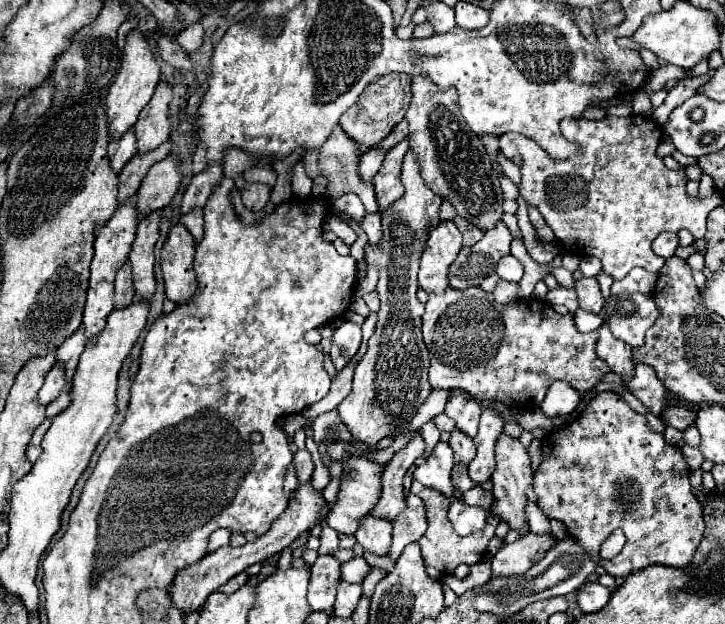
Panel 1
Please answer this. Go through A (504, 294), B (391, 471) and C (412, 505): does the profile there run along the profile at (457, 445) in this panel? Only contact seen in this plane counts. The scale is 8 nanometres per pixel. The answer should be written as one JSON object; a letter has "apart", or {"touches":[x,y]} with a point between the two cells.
{"A":"apart","B":"apart","C":"apart"}

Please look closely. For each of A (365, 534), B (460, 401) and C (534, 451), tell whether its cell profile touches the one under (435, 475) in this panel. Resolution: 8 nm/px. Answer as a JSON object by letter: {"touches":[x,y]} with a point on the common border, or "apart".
{"A":"apart","B":"apart","C":"apart"}

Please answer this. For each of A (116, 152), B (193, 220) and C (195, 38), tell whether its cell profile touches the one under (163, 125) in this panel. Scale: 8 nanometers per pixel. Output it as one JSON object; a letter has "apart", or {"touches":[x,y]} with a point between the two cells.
{"A":{"touches":[135,141]},"B":"apart","C":"apart"}

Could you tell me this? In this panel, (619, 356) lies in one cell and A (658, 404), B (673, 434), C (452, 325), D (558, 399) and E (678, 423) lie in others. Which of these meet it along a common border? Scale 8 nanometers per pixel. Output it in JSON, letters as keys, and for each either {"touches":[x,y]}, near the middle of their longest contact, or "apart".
{"A":{"touches":[633,374]},"B":"apart","C":{"touches":[600,356]},"D":"apart","E":"apart"}

